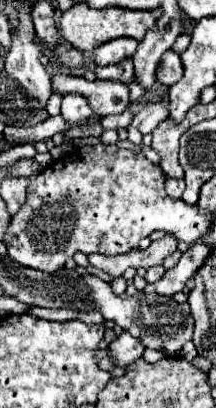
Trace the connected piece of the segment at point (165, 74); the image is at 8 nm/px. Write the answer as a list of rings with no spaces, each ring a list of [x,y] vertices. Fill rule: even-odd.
[[[169,49],[169,53],[165,53],[165,57],[161,57],[161,69],[157,69],[157,79],[163,85],[171,87],[181,77],[183,77],[183,61],[181,61],[181,55],[175,53],[173,49]]]

